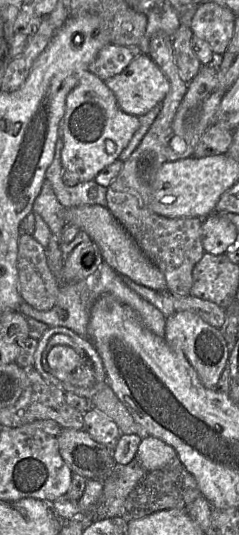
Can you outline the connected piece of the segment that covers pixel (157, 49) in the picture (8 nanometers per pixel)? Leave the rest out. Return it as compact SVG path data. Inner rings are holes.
M157 32L149 39L149 55L161 68L170 83L170 90L161 102L161 110L148 133L134 153L107 188L107 209L124 227L142 252L154 263L166 278L167 291L177 296L190 295L193 270L205 250L202 244L203 218L167 218L156 214L150 207L155 176L165 163L166 139L172 132L172 124L187 92L188 83L181 76L174 60L171 38Z

